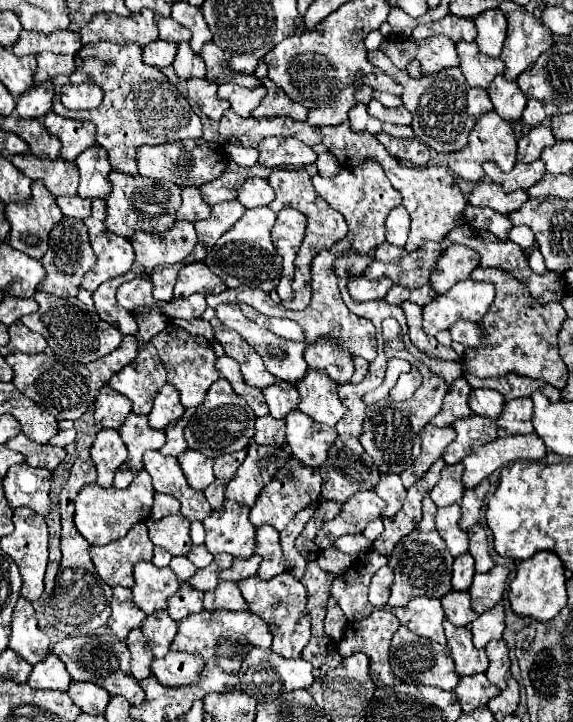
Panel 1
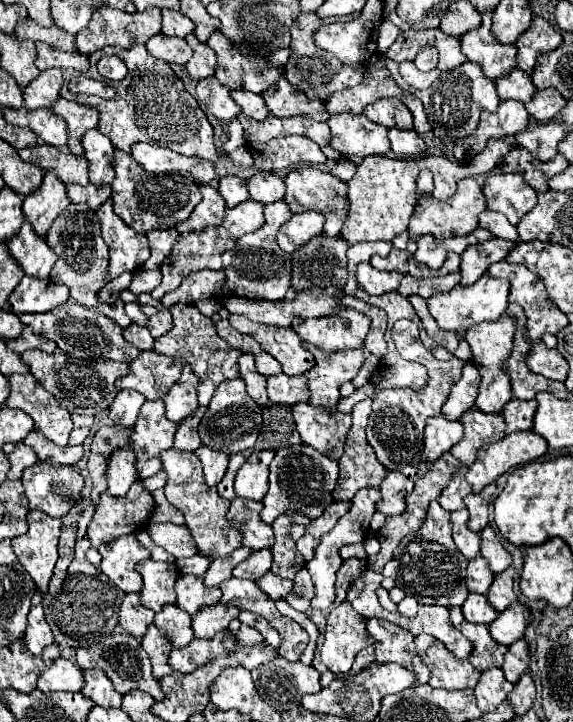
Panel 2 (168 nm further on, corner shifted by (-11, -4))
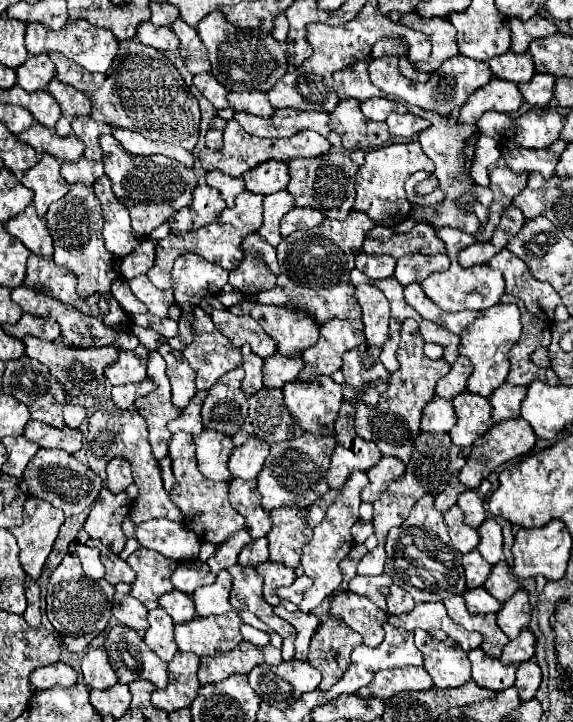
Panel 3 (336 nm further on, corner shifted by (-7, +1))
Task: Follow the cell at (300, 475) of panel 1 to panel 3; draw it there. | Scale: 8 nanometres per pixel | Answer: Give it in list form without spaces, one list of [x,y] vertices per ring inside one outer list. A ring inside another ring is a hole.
[[[305,432],[299,438],[283,440],[271,444],[271,452],[263,464],[263,470],[257,476],[257,490],[261,494],[263,508],[273,510],[281,506],[299,506],[307,508],[319,496],[323,496],[329,486],[325,480],[327,474],[327,460],[331,458],[331,452],[335,448],[335,436],[317,436],[311,432]]]

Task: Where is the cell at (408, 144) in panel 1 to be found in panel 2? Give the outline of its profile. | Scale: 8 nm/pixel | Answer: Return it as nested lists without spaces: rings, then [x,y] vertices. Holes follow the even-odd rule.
[[[389,129],[389,141],[391,149],[401,159],[413,159],[427,153],[425,141],[415,131],[401,131],[401,129]]]

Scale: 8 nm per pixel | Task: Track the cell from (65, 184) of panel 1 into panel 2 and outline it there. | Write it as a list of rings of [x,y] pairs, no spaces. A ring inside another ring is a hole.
[[[35,145],[19,151],[19,157],[31,165],[37,165],[41,171],[55,171],[59,181],[69,185],[87,185],[89,183],[89,163],[87,159],[75,157],[67,149],[55,149],[53,145]]]

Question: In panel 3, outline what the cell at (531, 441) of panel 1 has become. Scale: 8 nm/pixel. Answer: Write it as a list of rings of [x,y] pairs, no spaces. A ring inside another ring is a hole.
[[[511,418],[511,420],[501,420],[499,424],[495,424],[491,430],[487,430],[483,436],[479,436],[479,440],[475,440],[475,444],[471,446],[471,454],[467,458],[467,464],[461,468],[459,472],[459,482],[465,484],[467,488],[477,488],[481,484],[483,478],[487,478],[495,468],[499,468],[501,464],[517,458],[517,456],[523,456],[523,454],[529,454],[535,446],[535,432],[533,428],[523,422],[521,418]]]

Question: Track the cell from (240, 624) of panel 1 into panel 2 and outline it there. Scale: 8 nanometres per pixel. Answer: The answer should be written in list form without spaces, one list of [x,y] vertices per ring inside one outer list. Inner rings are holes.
[[[215,603],[211,609],[203,609],[199,617],[193,617],[193,633],[197,639],[213,639],[215,633],[227,631],[227,625],[239,615],[239,609],[231,605]]]

